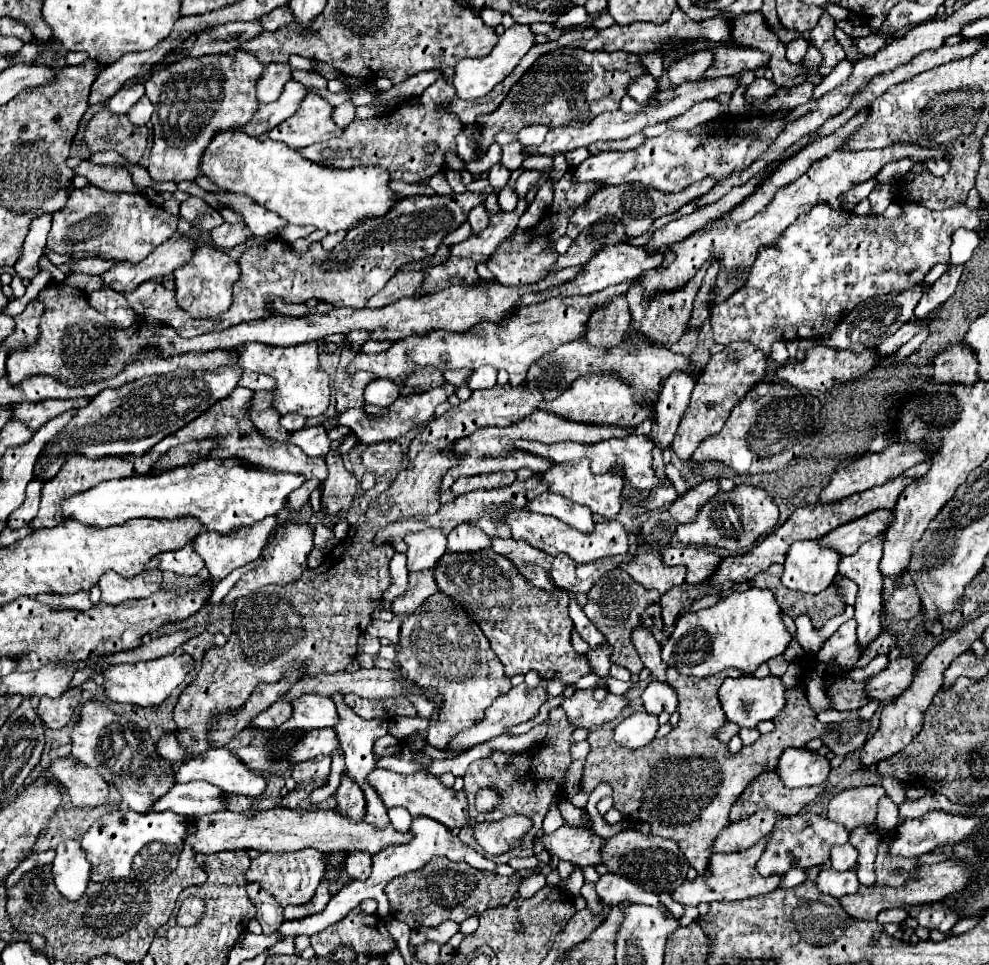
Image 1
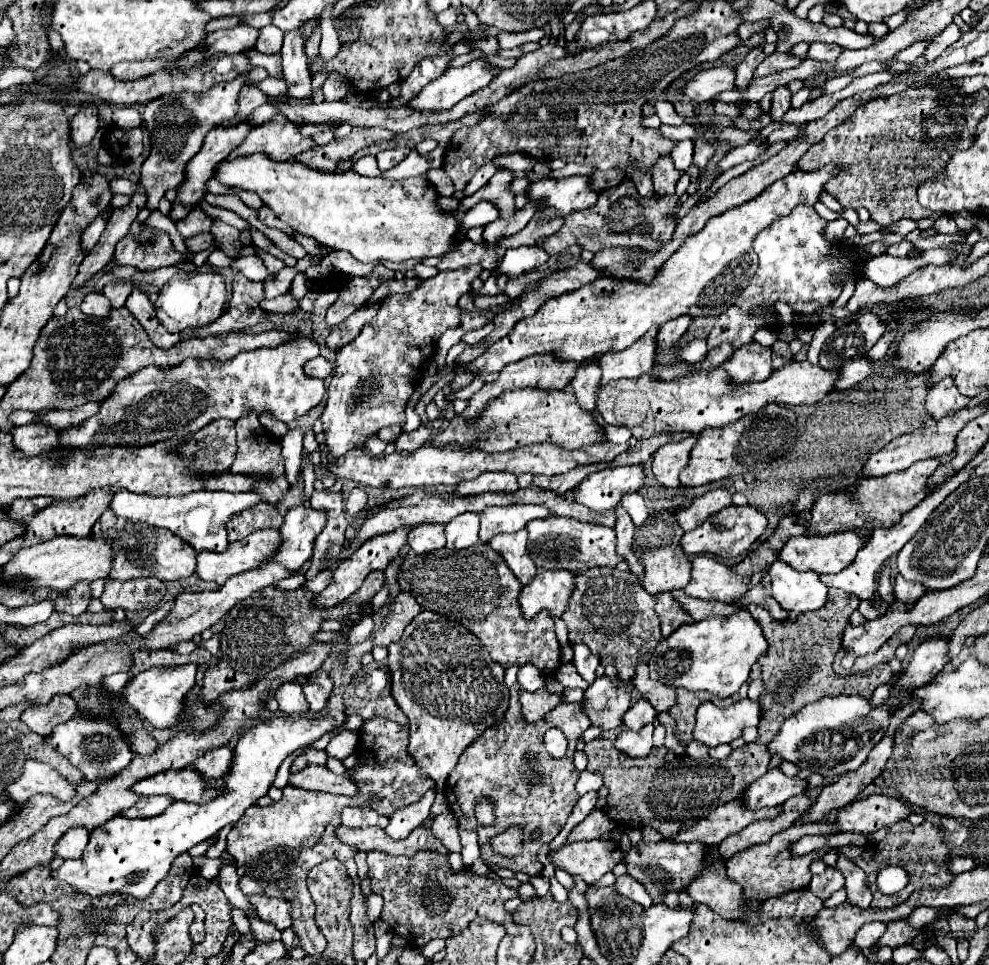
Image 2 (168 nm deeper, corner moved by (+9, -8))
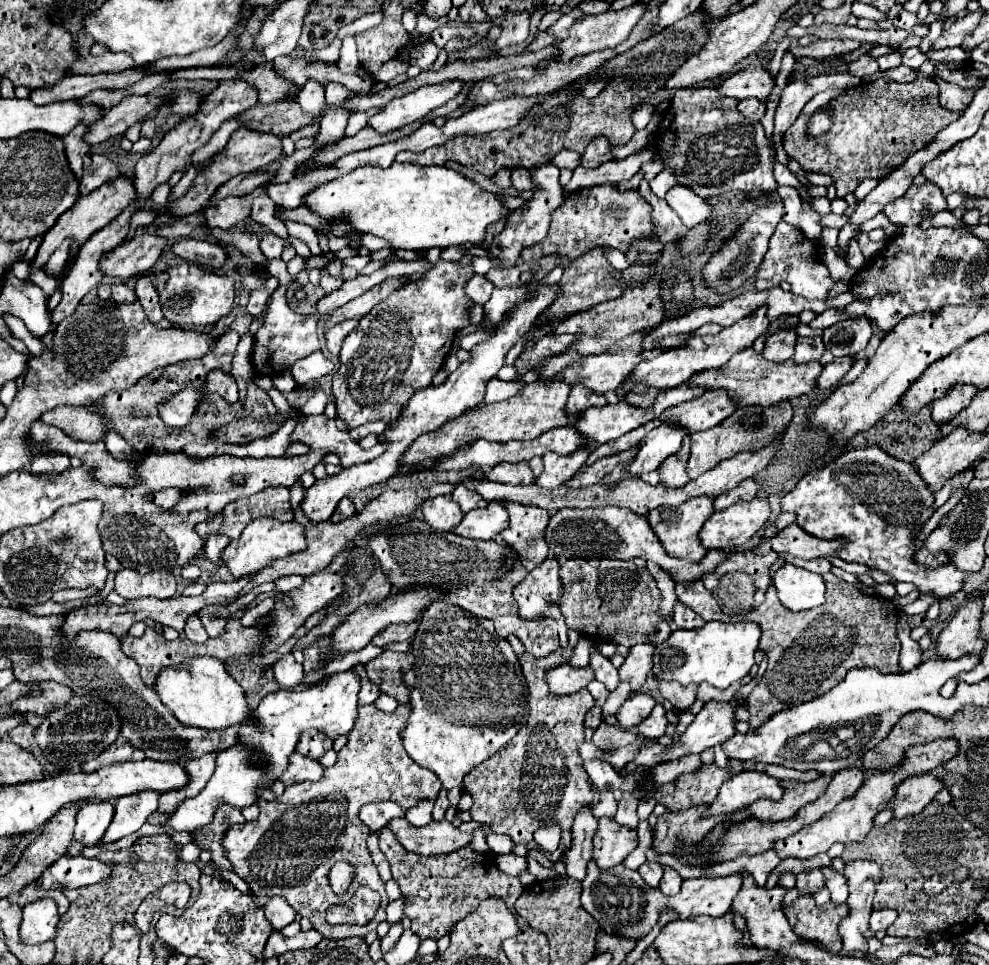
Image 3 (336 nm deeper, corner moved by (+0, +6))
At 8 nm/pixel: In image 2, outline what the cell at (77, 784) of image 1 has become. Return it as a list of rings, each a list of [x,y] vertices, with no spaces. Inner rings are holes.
[[[27,760],[25,772],[11,782],[7,782],[9,796],[23,804],[31,796],[51,794],[61,802],[69,802],[75,794],[75,784],[71,784],[63,774],[59,774],[51,764]]]

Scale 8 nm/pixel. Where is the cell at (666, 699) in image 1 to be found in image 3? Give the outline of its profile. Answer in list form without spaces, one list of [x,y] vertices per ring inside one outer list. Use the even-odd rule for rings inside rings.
[[[634,694],[630,696],[622,706],[620,710],[616,712],[616,720],[622,728],[634,728],[638,726],[644,718],[650,716],[652,708],[654,708],[654,698],[648,696],[648,694]]]

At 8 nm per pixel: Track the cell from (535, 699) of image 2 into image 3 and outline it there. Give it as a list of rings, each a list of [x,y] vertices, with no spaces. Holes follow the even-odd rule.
[[[564,664],[560,668],[554,668],[546,674],[550,692],[560,696],[560,694],[572,694],[588,686],[588,682],[594,680],[594,670],[590,666],[586,668],[574,668],[570,664]]]

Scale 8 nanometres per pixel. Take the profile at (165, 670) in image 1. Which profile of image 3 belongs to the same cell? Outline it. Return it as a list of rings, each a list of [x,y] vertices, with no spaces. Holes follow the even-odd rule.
[[[198,656],[182,662],[180,666],[166,668],[156,682],[158,696],[176,714],[176,718],[186,726],[196,726],[204,730],[226,730],[230,726],[240,726],[252,720],[242,686],[228,674],[226,664],[208,656]]]

